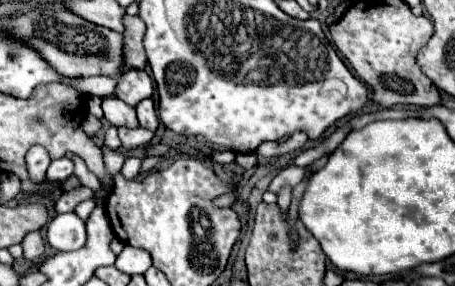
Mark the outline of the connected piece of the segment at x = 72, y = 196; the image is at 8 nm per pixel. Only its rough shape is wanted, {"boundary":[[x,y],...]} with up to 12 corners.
{"boundary":[[85,186],[63,192],[56,201],[57,214],[74,211],[83,200],[93,197]]}

